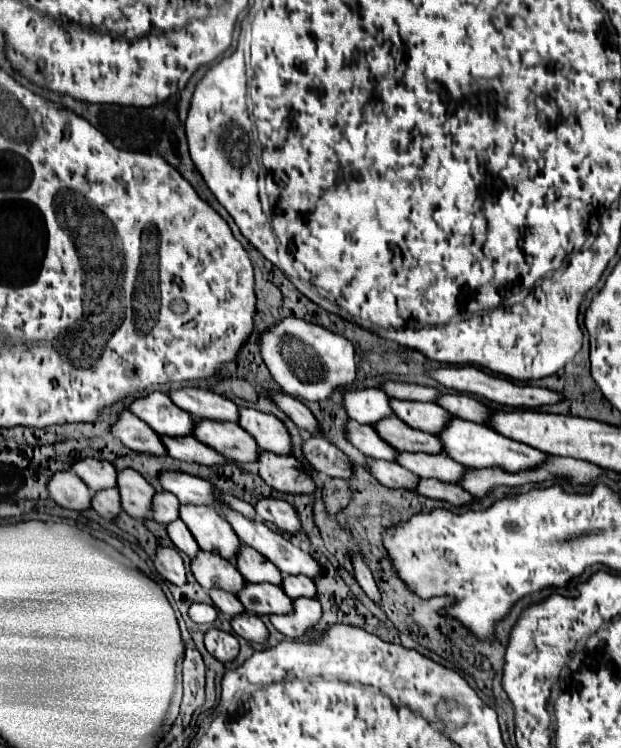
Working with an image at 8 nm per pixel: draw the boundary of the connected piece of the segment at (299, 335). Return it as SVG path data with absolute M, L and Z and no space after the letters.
M287 316L281 320L281 324L273 324L273 328L259 332L257 344L261 358L275 382L293 398L325 400L335 388L349 386L355 380L357 364L353 344L319 324L305 322L297 316Z

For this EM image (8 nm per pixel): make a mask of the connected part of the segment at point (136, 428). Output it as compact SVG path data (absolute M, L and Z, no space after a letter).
M123 410L117 420L109 426L109 434L135 452L151 452L159 456L165 454L157 432L153 432L145 422L141 422L127 410Z

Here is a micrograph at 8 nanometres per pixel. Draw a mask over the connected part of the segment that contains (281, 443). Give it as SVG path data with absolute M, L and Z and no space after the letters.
M241 408L239 412L239 426L251 432L251 436L257 440L257 446L261 450L269 450L275 454L289 454L291 452L291 440L287 434L287 428L283 422L271 414Z

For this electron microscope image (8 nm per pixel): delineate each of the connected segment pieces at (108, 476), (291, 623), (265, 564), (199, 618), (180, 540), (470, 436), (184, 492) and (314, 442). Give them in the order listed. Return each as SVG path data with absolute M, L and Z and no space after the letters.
M83 458L71 464L71 470L81 476L81 480L85 480L87 488L97 492L97 490L105 490L105 488L113 488L117 484L115 480L115 466L111 462L105 460L95 460L95 458Z
M297 598L293 600L293 612L289 612L289 616L269 616L271 624L285 634L287 638L299 638L303 636L307 630L313 628L313 624L321 618L321 604L315 598Z
M241 544L241 548L237 550L235 564L247 582L271 582L281 586L279 568L275 568L275 564L265 560L265 556L261 556L259 552L253 552L253 548L245 548L245 544Z
M191 602L189 606L189 618L197 624L213 624L217 618L217 610L211 604L203 604L203 602Z
M175 520L173 524L169 524L169 526L167 526L167 534L169 534L171 542L173 542L181 552L185 552L189 558L193 558L195 552L199 550L195 538L191 536L189 528L187 528L181 520Z
M453 418L449 422L449 428L445 428L445 432L439 432L439 440L443 444L443 452L449 454L449 458L453 458L459 464L469 466L469 468L501 466L507 472L519 472L519 470L527 470L527 468L541 464L547 456L535 448L529 448L527 444L519 444L515 440L509 440L509 438L493 432L485 424L477 424L477 422L469 422L469 420L461 420L461 418Z
M161 472L159 474L159 484L163 486L163 490L173 492L181 504L207 504L211 508L215 506L213 500L213 486L197 476L191 476L187 472Z
M311 436L303 440L303 456L317 472L323 472L333 478L343 478L343 480L351 476L349 458L341 450L325 442L321 436Z

